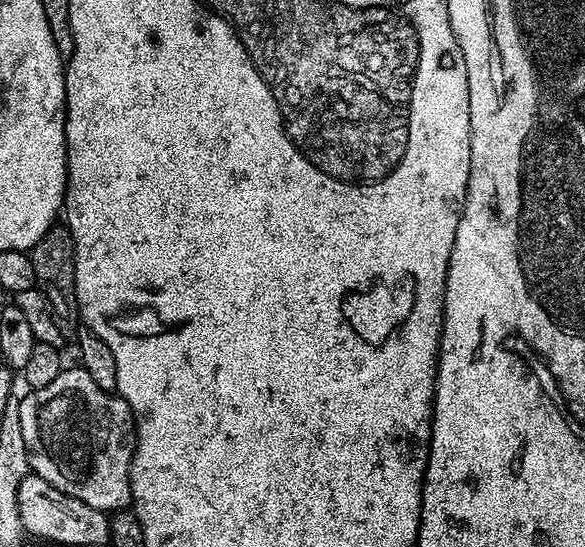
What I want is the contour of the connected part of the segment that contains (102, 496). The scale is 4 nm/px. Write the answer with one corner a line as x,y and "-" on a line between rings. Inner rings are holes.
81,365
67,366
60,373
60,377
56,377
56,381
51,381
49,385
44,385
44,389
27,390
26,396
20,399
20,429
24,433
24,445
30,458
30,470
33,474
44,477
44,481
48,481
48,485
56,485
56,489
60,489
60,493
68,493
68,497
76,497
76,501
80,501
84,505
92,505
92,509
100,509
107,513
125,511
131,506
130,466
138,441
138,432
134,426
134,414
129,405
122,400
121,395
100,389
100,385
96,385
96,381
92,381
90,374

